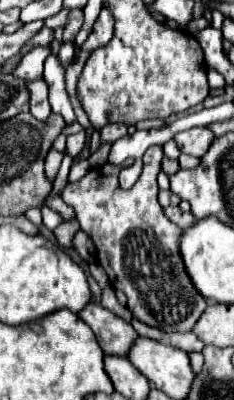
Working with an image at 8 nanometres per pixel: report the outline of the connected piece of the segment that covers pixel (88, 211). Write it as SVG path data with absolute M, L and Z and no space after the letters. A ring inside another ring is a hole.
M150 146L142 158L144 170L142 170L138 182L130 190L122 190L118 186L118 174L124 166L130 166L132 160L126 160L120 166L104 164L98 168L90 168L90 172L84 178L70 182L64 188L62 200L74 208L74 214L76 214L76 220L80 222L80 228L94 238L94 244L98 248L96 262L106 270L112 286L116 290L122 290L128 296L130 312L140 322L154 326L154 328L162 330L164 334L172 334L172 332L190 332L192 326L202 316L202 312L206 310L208 302L204 296L198 296L198 290L194 288L194 284L190 284L190 276L186 272L186 266L182 264L182 254L178 252L182 230L166 218L164 208L158 202L160 188L158 188L156 178L162 170L162 158L164 158L162 146Z

